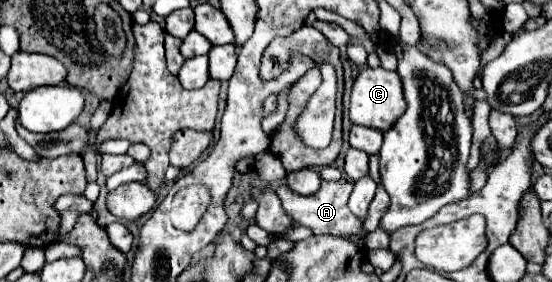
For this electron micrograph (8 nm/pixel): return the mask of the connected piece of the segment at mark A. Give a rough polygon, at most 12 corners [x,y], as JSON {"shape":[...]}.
{"shape":[[321,182],[311,196],[277,188],[283,210],[315,236],[363,228],[347,206],[353,184]]}

